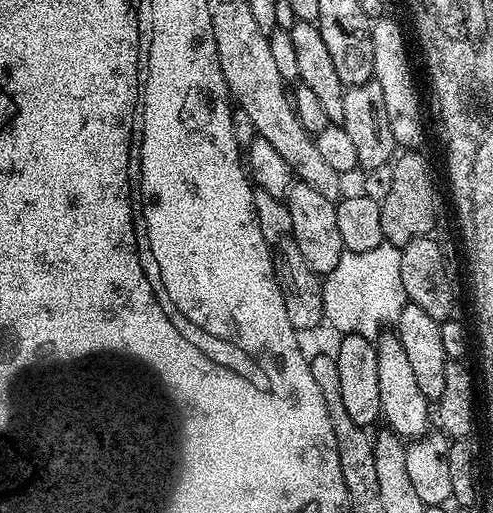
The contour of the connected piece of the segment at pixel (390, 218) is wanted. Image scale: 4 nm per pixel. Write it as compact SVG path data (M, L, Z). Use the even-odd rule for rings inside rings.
M408 149L395 156L391 164L391 190L380 205L385 240L399 249L418 237L432 235L432 226L436 223L436 183L432 180L432 171L428 168L427 161L420 153L419 150Z

